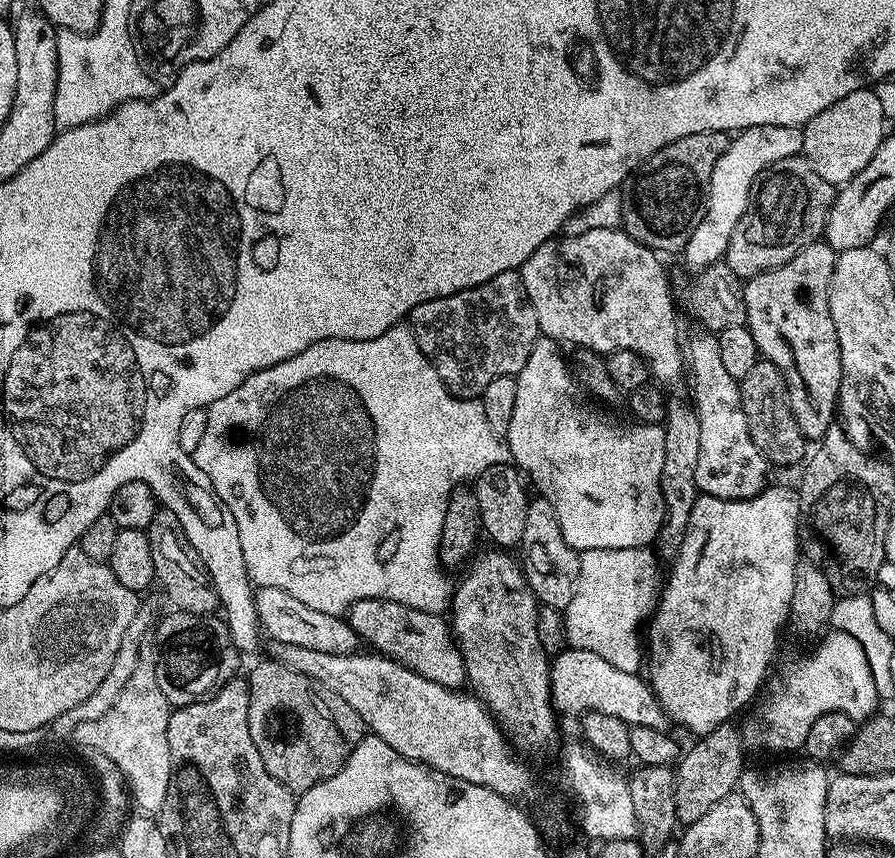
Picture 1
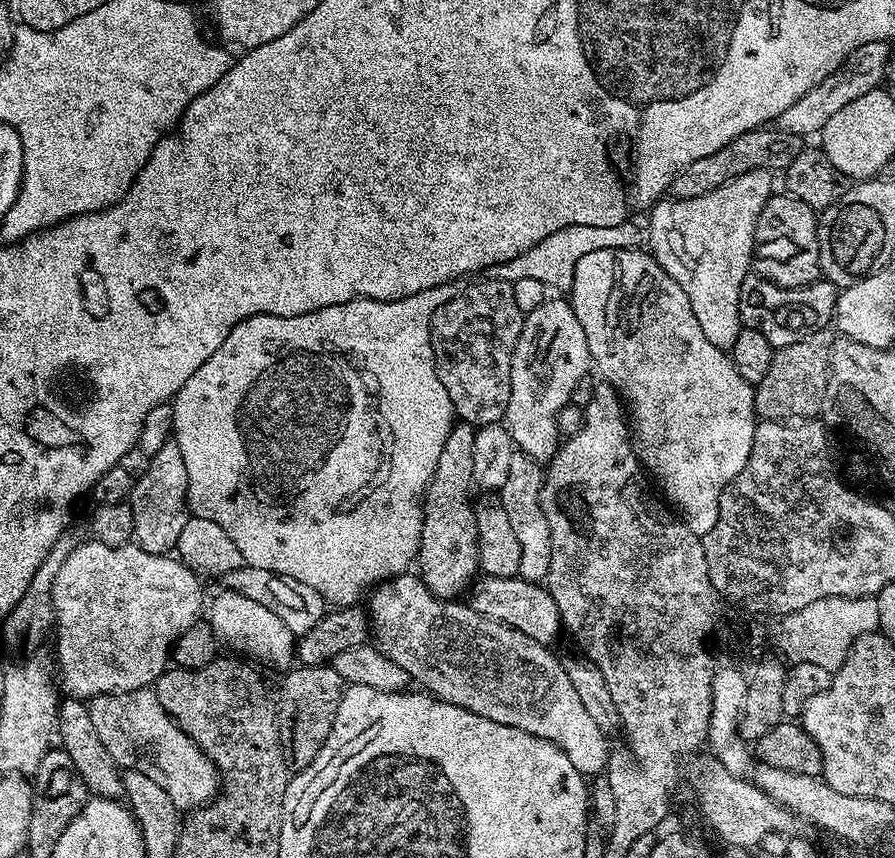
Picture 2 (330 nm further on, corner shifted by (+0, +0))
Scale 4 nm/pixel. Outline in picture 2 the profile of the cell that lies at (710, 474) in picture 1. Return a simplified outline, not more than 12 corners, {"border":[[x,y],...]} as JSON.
{"border":[[767,168],[698,198],[661,198],[650,255],[732,349]]}

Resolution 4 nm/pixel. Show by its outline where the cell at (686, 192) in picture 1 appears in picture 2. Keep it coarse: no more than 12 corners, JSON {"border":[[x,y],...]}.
{"border":[[755,128],[690,162],[670,192],[689,200],[750,170],[788,169],[801,137]]}

